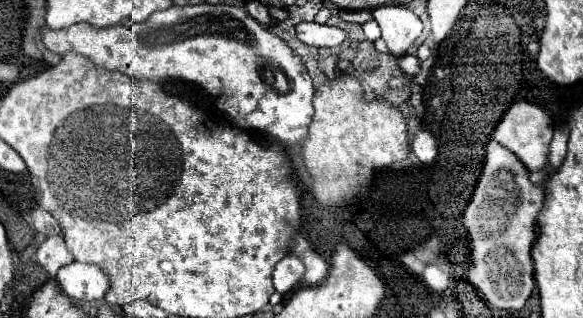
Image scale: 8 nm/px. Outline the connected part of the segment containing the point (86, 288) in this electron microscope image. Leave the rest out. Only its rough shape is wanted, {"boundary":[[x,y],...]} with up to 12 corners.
{"boundary":[[83,262],[59,268],[69,298],[101,300],[109,288],[99,268]]}

